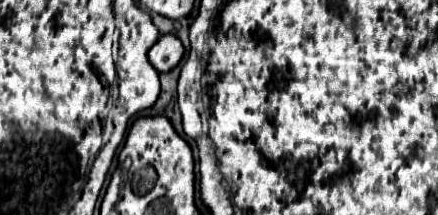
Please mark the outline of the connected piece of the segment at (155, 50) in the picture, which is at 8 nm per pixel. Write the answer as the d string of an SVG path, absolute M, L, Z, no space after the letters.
M163 34L155 46L149 50L149 62L159 70L159 72L169 72L173 70L185 54L185 48L181 40L175 34Z

